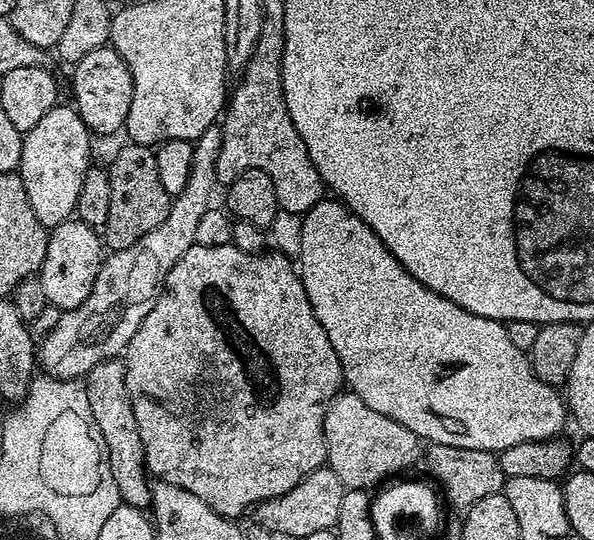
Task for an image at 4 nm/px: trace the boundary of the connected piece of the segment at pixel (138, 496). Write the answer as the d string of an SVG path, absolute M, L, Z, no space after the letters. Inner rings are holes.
M117 358L99 362L99 366L89 371L84 385L91 414L95 414L95 426L99 426L99 434L103 434L103 446L107 446L111 474L115 474L115 486L119 486L122 501L142 510L148 509L151 477L145 467L143 438L139 438L135 410L131 410L131 398L127 394L124 363Z

